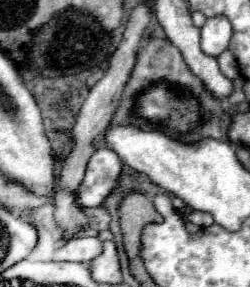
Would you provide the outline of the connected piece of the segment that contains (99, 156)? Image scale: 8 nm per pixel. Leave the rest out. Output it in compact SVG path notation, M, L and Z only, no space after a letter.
M109 147L97 149L89 159L85 179L79 187L79 205L101 207L119 185L121 173L123 163L117 153L113 153Z

